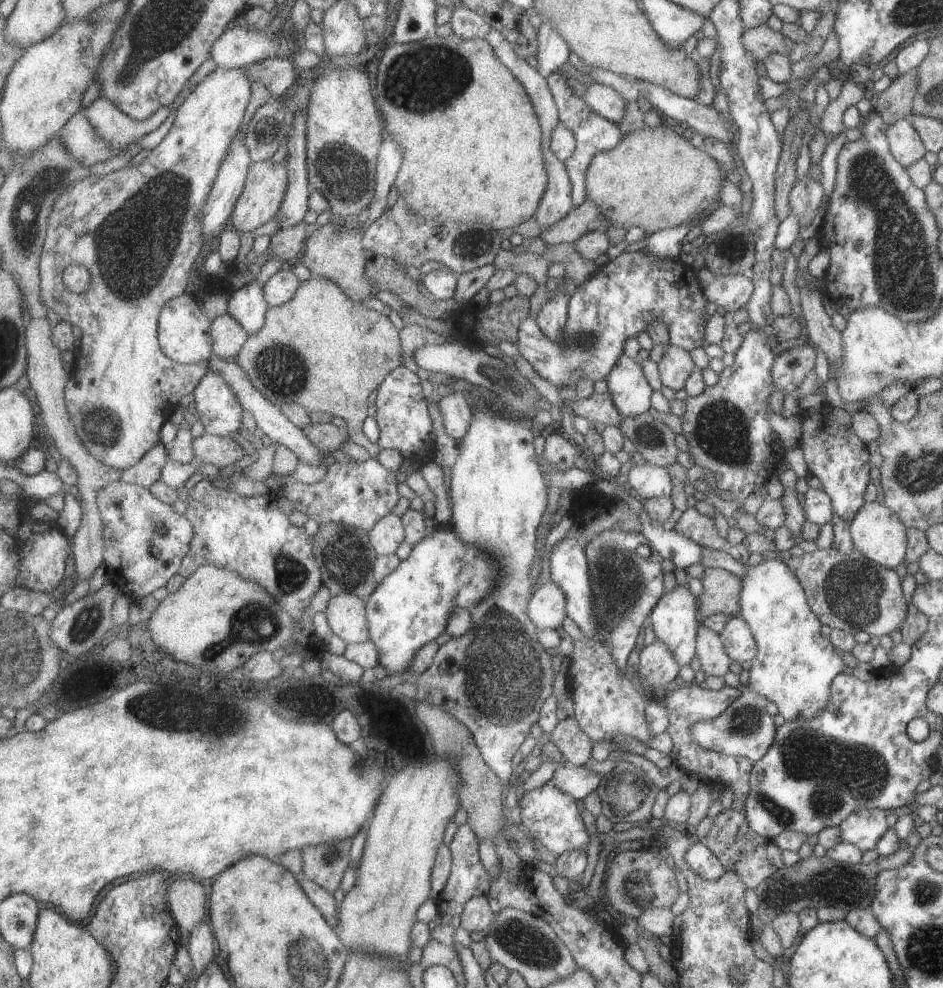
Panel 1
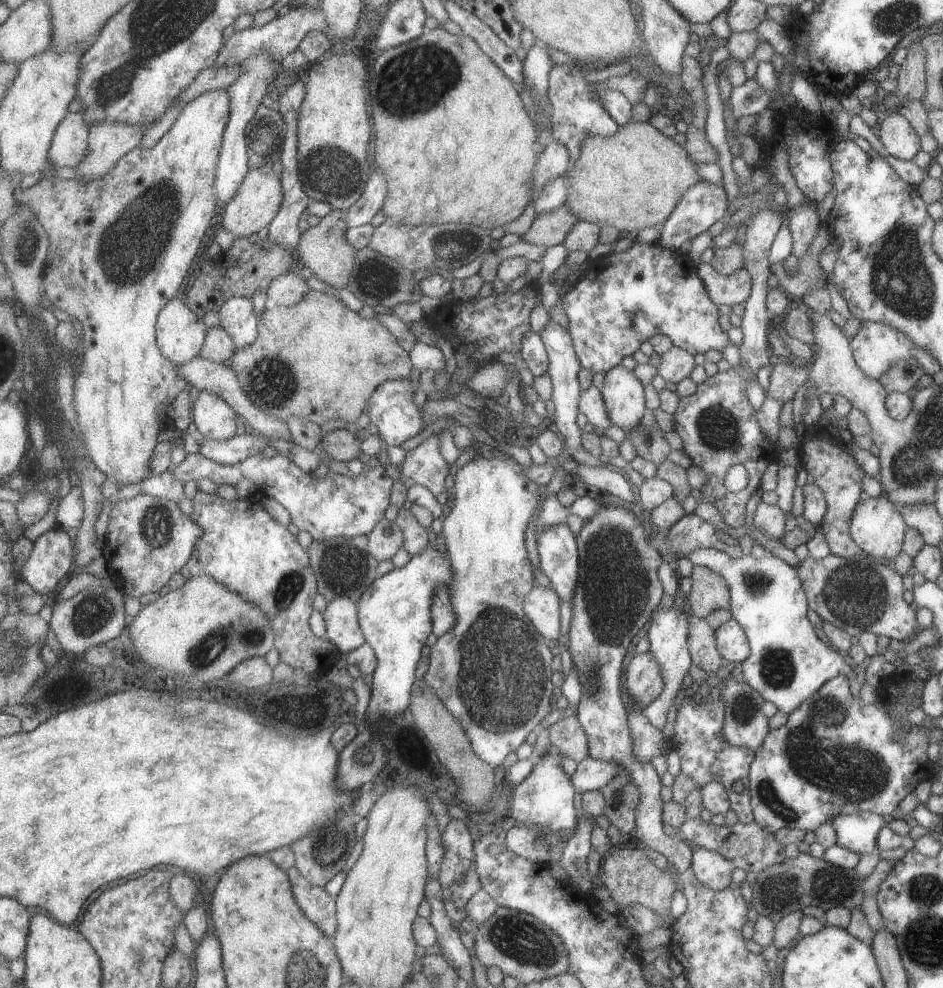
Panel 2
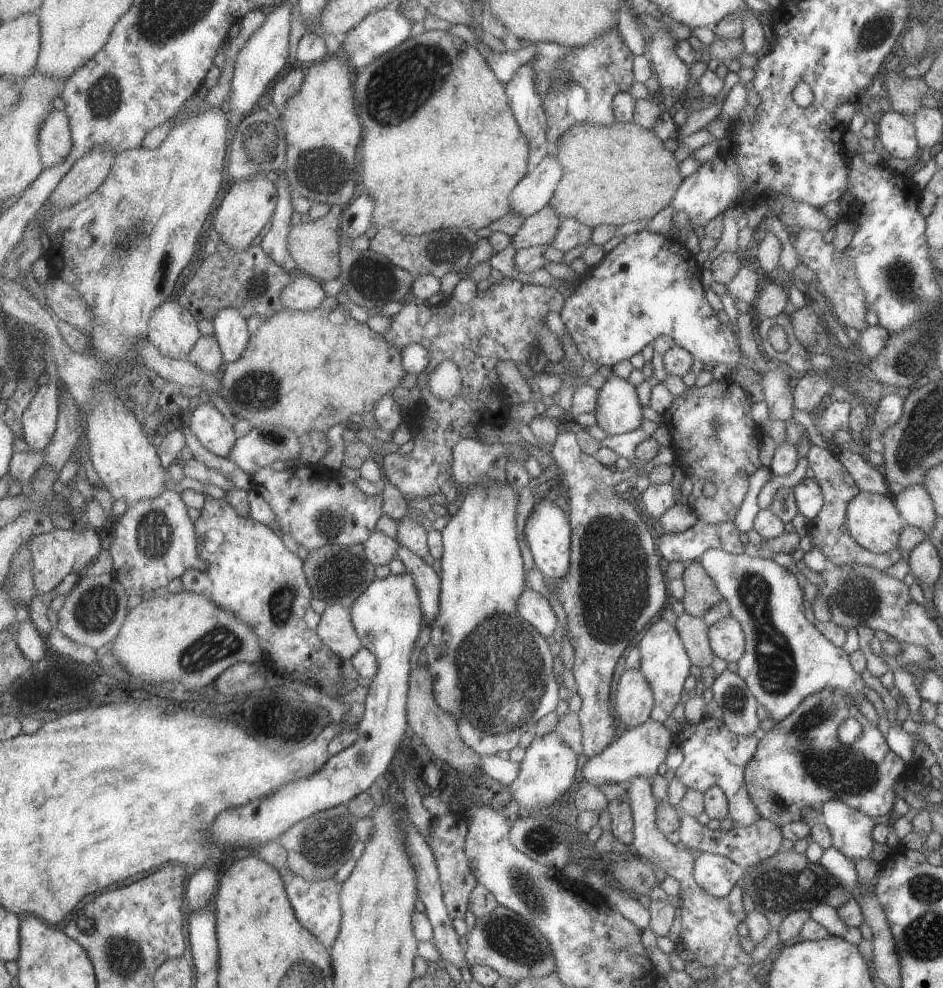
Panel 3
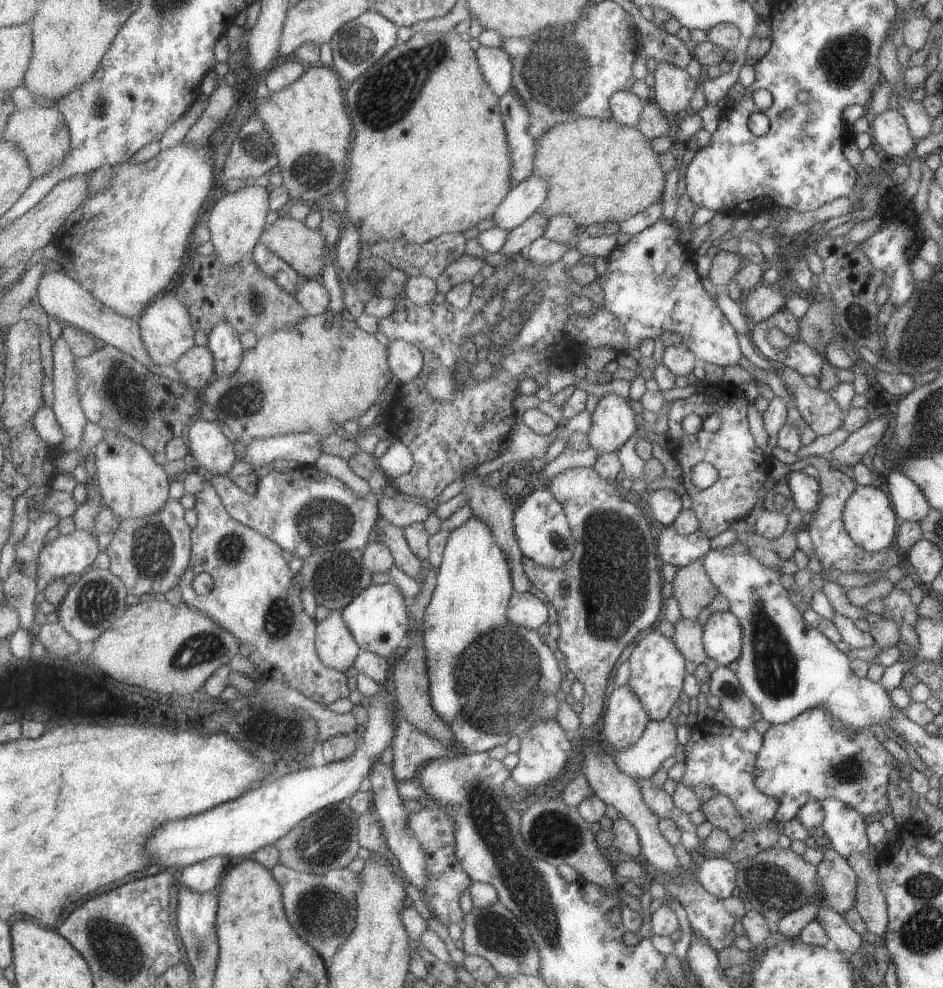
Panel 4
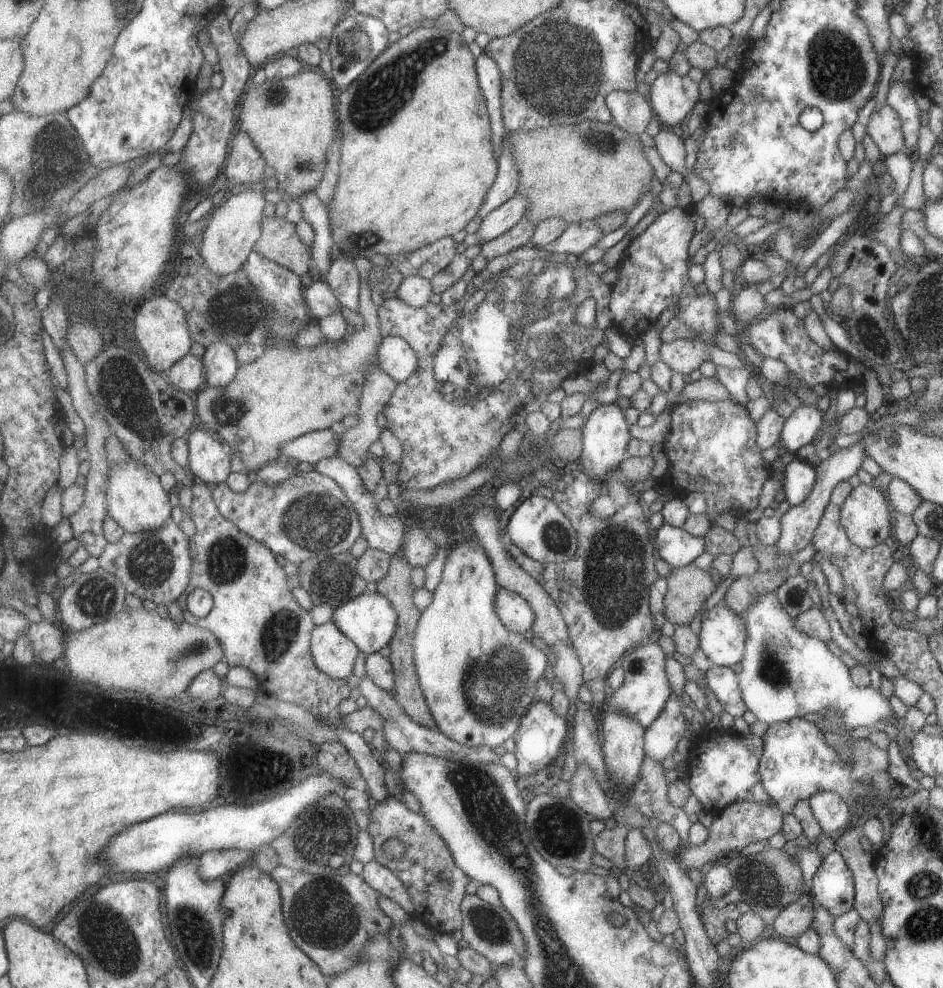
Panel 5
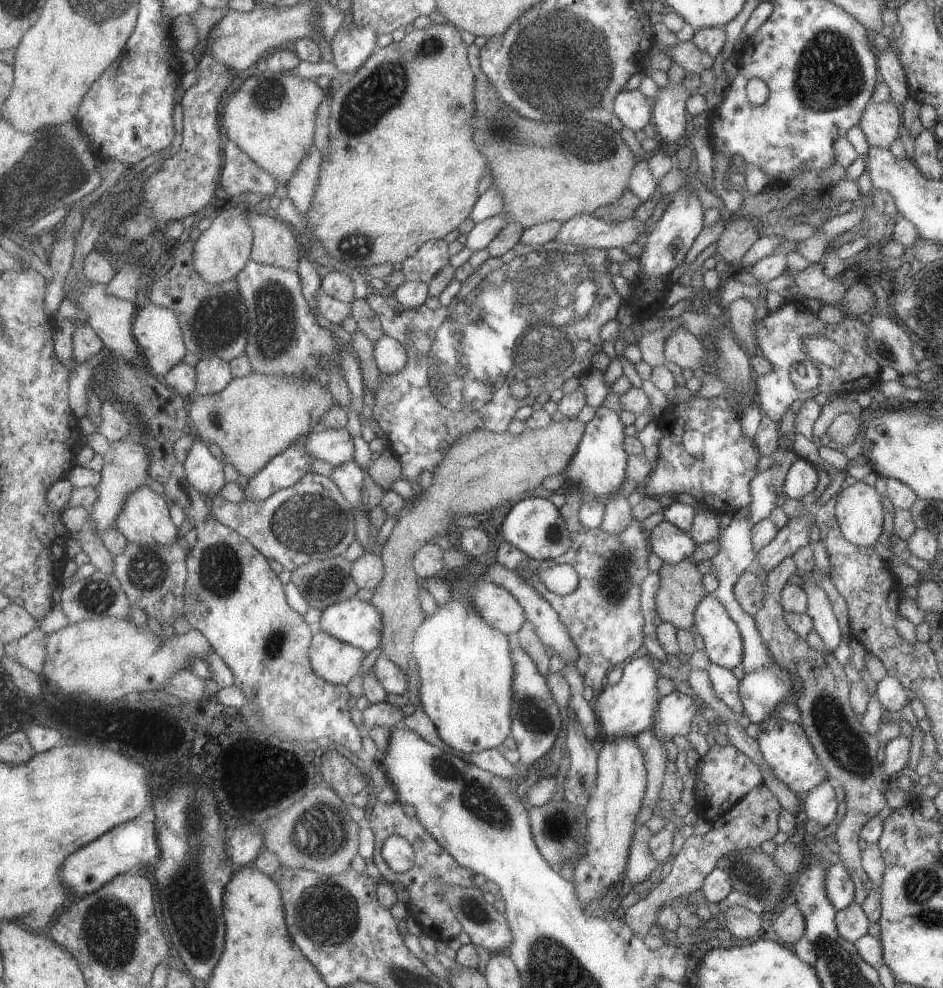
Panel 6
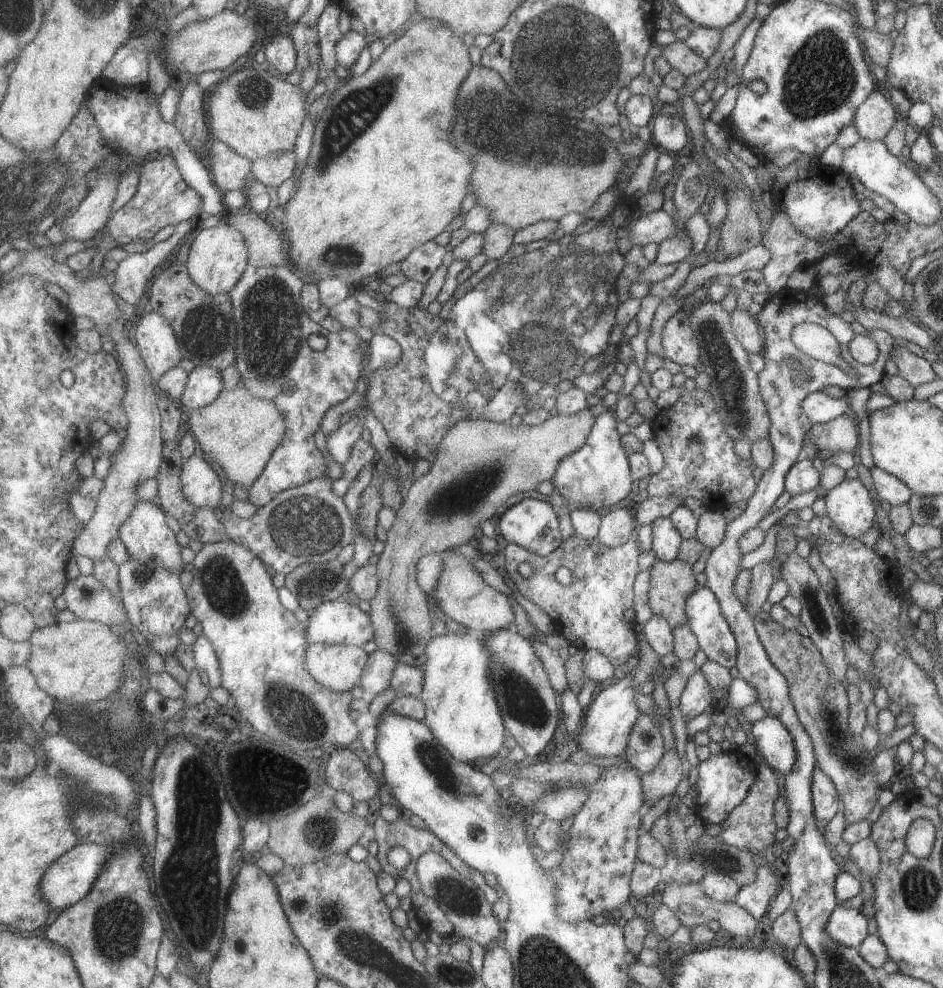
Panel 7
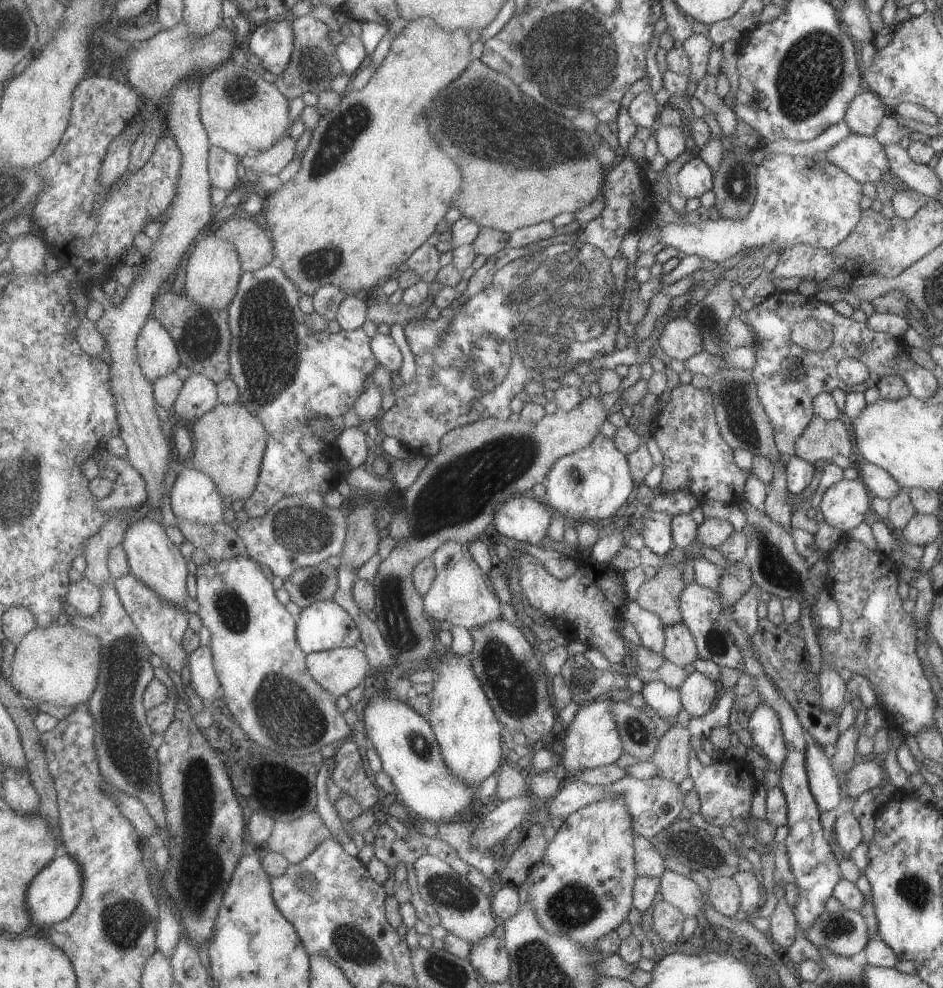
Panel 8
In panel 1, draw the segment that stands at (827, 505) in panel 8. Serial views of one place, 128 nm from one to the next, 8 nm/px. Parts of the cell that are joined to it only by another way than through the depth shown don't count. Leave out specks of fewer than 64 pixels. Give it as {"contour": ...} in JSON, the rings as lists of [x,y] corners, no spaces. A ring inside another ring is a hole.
{"contour":[[[882,502],[863,503],[850,522],[849,532],[855,551],[888,569],[904,562],[906,551],[906,528],[899,517]]]}

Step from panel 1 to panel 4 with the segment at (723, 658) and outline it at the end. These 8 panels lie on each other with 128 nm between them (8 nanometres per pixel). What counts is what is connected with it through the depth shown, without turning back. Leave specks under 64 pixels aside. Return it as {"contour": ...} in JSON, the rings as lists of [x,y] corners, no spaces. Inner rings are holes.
{"contour":[[[680,617],[674,622],[673,644],[685,660],[695,665],[707,658],[702,645],[702,632],[702,626],[697,621]]]}

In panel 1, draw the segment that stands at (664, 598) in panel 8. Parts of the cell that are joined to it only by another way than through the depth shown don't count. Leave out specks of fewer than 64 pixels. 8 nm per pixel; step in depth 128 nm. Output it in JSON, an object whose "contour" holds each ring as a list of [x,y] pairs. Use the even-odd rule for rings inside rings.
{"contour":[[[704,567],[700,578],[702,592],[697,597],[697,616],[701,620],[710,614],[738,616],[740,580],[733,573],[718,567]]]}

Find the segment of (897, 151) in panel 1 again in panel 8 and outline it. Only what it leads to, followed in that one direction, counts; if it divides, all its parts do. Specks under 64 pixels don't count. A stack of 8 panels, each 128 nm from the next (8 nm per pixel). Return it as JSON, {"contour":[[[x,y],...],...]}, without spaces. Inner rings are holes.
{"contour":[[[861,92],[851,98],[843,116],[843,121],[853,134],[873,136],[879,120],[889,111],[883,105],[883,100],[873,92]]]}

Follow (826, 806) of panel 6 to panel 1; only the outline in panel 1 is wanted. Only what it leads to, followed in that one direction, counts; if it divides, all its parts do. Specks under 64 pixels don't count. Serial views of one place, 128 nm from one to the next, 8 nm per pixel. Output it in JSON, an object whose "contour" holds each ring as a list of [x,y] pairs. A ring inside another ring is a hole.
{"contour":[[[861,809],[846,816],[837,826],[840,840],[856,846],[862,853],[876,848],[879,837],[887,830],[885,809]]]}

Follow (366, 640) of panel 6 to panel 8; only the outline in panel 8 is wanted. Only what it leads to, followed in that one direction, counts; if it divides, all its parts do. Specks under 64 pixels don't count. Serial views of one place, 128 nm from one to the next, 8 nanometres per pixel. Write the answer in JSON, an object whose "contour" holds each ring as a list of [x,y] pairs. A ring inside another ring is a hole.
{"contour":[[[336,601],[315,602],[297,620],[297,639],[306,655],[355,647],[362,640],[355,618]]]}

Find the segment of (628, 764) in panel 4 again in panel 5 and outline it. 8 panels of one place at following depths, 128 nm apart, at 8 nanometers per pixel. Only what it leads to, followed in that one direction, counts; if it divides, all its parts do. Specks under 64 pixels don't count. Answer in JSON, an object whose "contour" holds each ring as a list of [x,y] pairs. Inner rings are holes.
{"contour":[[[673,693],[665,701],[664,707],[657,715],[657,718],[645,729],[644,732],[644,756],[652,758],[654,761],[661,762],[666,756],[675,751],[675,744],[679,742],[679,738],[685,732],[685,719],[681,713],[683,704],[680,698]]]}

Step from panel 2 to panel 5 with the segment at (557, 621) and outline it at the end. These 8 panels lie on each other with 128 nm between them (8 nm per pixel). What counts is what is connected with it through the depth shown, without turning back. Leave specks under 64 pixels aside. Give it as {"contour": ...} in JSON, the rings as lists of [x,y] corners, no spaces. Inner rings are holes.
{"contour":[[[501,587],[496,594],[495,608],[499,618],[511,632],[529,634],[536,614],[530,602],[520,594]]]}

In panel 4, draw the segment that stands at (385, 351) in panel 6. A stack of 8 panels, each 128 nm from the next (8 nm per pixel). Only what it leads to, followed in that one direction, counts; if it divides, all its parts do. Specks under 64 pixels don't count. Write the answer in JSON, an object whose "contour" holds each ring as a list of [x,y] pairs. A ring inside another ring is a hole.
{"contour":[[[403,339],[394,340],[388,346],[388,365],[401,384],[411,382],[423,372],[424,352]]]}

